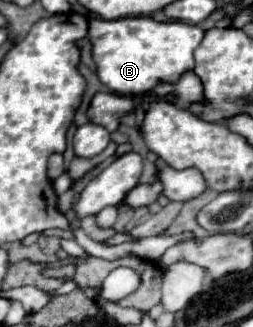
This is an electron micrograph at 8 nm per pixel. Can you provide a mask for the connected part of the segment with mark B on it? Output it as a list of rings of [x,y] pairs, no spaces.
[[[123,17],[115,21],[89,19],[87,37],[91,41],[93,61],[97,65],[99,79],[113,91],[121,95],[141,95],[157,87],[159,83],[175,83],[187,71],[193,71],[193,51],[203,39],[203,29],[183,21],[155,21],[151,17]]]

